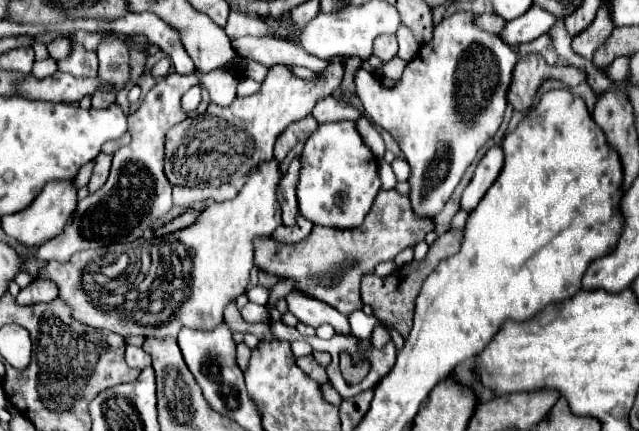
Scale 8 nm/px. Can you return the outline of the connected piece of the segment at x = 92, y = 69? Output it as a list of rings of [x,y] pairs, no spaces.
[[[70,41],[70,55],[58,59],[58,71],[70,73],[74,77],[96,77],[98,75],[98,59],[96,53],[86,51],[80,43]]]

